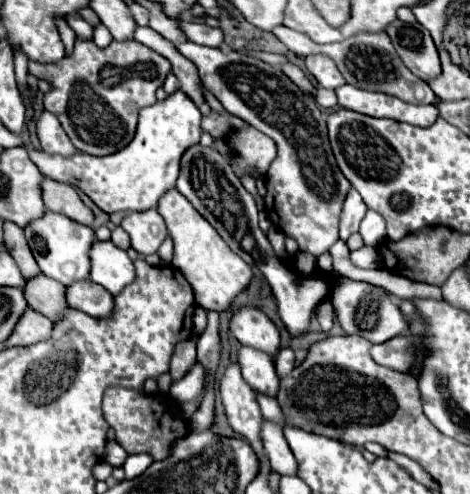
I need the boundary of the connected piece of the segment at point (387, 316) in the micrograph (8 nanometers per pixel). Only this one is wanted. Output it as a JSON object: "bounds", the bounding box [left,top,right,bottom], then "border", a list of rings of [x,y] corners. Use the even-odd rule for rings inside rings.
{"bounds":[330,278,408,344],"border":[[[342,278],[334,288],[336,290],[332,290],[330,302],[332,302],[332,306],[336,310],[336,318],[346,334],[358,334],[372,344],[382,344],[394,336],[408,334],[406,320],[386,290],[372,286],[368,282],[354,282],[348,278]]]}

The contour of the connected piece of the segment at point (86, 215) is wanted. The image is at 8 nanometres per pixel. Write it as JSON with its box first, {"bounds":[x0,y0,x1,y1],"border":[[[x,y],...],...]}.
{"bounds":[42,178,94,226],"border":[[[44,178],[42,180],[42,200],[44,200],[44,206],[48,210],[66,214],[74,222],[90,226],[92,220],[94,220],[94,214],[82,204],[76,190],[72,186],[68,186],[68,184]]]}

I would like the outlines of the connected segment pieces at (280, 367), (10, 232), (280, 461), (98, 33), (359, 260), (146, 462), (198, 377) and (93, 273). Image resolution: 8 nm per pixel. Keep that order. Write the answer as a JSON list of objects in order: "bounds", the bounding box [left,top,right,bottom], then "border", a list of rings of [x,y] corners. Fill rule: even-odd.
[{"bounds":[274,348,294,376],"border":[[[282,348],[274,362],[276,362],[278,376],[286,376],[294,368],[294,350],[292,348]]]},{"bounds":[4,222,38,278],"border":[[[4,222],[4,246],[8,254],[18,264],[24,278],[32,278],[38,274],[38,264],[34,262],[34,256],[30,254],[30,248],[26,246],[26,238],[22,234],[20,226],[14,226],[14,222]]]},{"bounds":[260,418,298,474],"border":[[[264,418],[260,438],[262,438],[264,454],[270,462],[270,466],[274,468],[274,472],[278,472],[278,474],[296,474],[298,466],[294,462],[292,450],[288,448],[282,426],[278,422],[272,422],[272,420]]]},{"bounds":[94,24,112,46],"border":[[[98,24],[96,28],[94,28],[94,42],[98,44],[98,46],[108,46],[110,42],[112,42],[112,36],[110,36],[110,32],[102,26],[102,24]]]},{"bounds":[350,246,384,268],"border":[[[364,246],[360,250],[354,250],[350,254],[350,258],[352,258],[352,264],[358,268],[384,268],[378,248],[372,248],[372,246]]]},{"bounds":[124,454,152,478],"border":[[[134,454],[134,456],[128,456],[126,462],[124,462],[124,472],[126,472],[126,478],[136,478],[140,476],[148,466],[152,464],[152,456],[148,454]]]},{"bounds":[170,362,204,400],"border":[[[196,362],[180,380],[172,382],[170,396],[176,400],[194,400],[198,398],[204,382],[204,368],[200,362]]]},{"bounds":[90,240,134,296],"border":[[[96,240],[90,248],[90,280],[104,286],[112,296],[134,282],[134,264],[126,250],[116,248],[110,240]]]}]

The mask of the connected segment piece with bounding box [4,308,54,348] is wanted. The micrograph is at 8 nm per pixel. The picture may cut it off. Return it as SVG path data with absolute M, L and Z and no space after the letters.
M26 308L26 312L22 314L22 318L18 320L14 332L10 334L10 338L4 342L4 348L14 348L14 346L28 346L40 340L46 340L50 336L52 330L52 320L48 320L46 316L42 316L40 312Z

